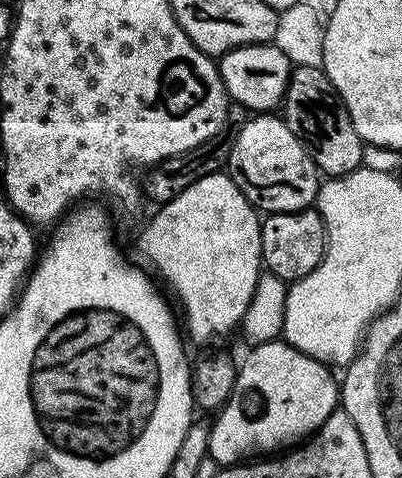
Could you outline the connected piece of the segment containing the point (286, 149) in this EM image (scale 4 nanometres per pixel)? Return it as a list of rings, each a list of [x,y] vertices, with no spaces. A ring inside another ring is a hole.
[[[259,113],[233,135],[229,161],[225,168],[226,174],[245,193],[245,197],[260,212],[274,213],[277,211],[306,211],[318,200],[321,186],[321,172],[309,157],[305,145],[289,129],[289,125],[275,113]]]

